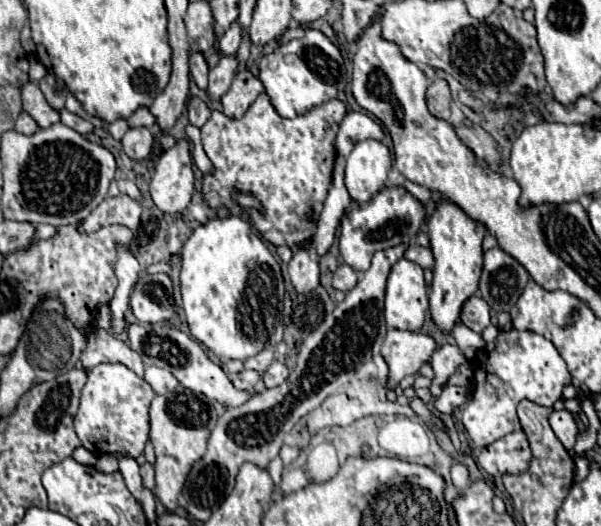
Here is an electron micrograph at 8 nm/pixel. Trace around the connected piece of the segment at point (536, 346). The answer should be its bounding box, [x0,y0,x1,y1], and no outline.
[463,331,571,447]

